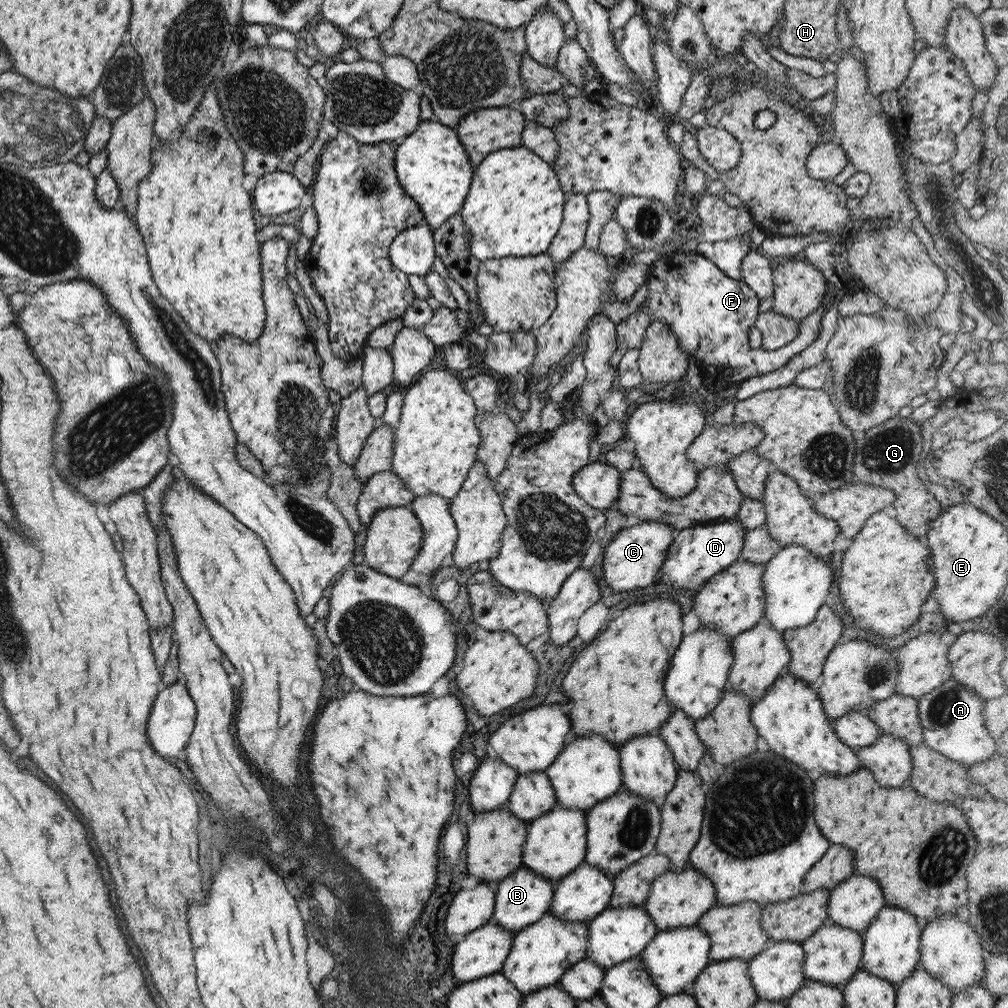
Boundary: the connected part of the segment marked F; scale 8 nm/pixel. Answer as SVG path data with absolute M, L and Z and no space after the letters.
M680 251L661 255L649 266L645 284L648 285L647 299L639 306L639 311L645 311L650 322L659 319L671 329L682 348L680 351L686 354L687 359L700 364L704 376L701 385L710 391L780 368L816 339L821 315L831 303L839 300L833 285L826 282L822 303L798 321L797 336L783 348L763 350L751 349L747 343L747 330L754 326L759 313L758 296L743 281L725 276L703 255Z

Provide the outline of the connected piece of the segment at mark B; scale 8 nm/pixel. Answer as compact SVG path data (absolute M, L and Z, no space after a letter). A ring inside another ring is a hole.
M519 866L511 874L494 884L494 888L494 910L489 923L495 923L514 934L537 922L549 911L554 883L527 867Z

